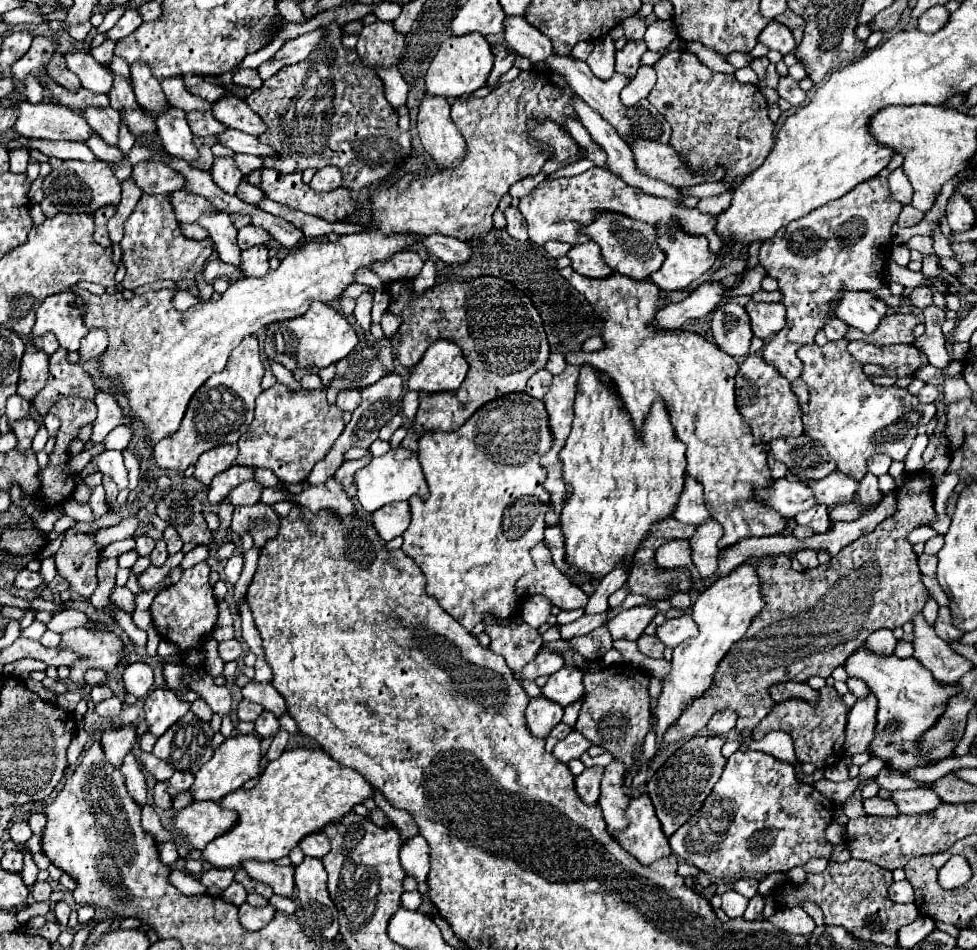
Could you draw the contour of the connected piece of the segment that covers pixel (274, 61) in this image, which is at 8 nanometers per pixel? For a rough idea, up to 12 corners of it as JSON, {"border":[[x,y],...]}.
{"border":[[322,29],[292,39],[258,67],[268,79],[284,65],[302,61],[318,47]]}

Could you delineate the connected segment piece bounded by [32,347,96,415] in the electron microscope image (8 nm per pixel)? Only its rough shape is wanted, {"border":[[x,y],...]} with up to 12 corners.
{"border":[[66,349],[50,357],[50,377],[32,405],[40,415],[64,397],[94,401],[96,389]]}

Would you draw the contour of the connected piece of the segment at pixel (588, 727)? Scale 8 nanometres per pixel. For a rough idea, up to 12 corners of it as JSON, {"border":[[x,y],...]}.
{"border":[[584,674],[576,721],[632,771],[650,729],[650,678]]}

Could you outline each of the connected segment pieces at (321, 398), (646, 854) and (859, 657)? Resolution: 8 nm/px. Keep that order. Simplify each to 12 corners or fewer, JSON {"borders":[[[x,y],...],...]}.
{"borders":[[[276,383],[256,399],[236,463],[302,483],[342,411]],[[646,793],[630,797],[616,841],[642,865],[672,853]],[[864,645],[846,659],[878,699],[870,753],[898,771],[928,765],[914,741],[960,687],[914,657]]]}

